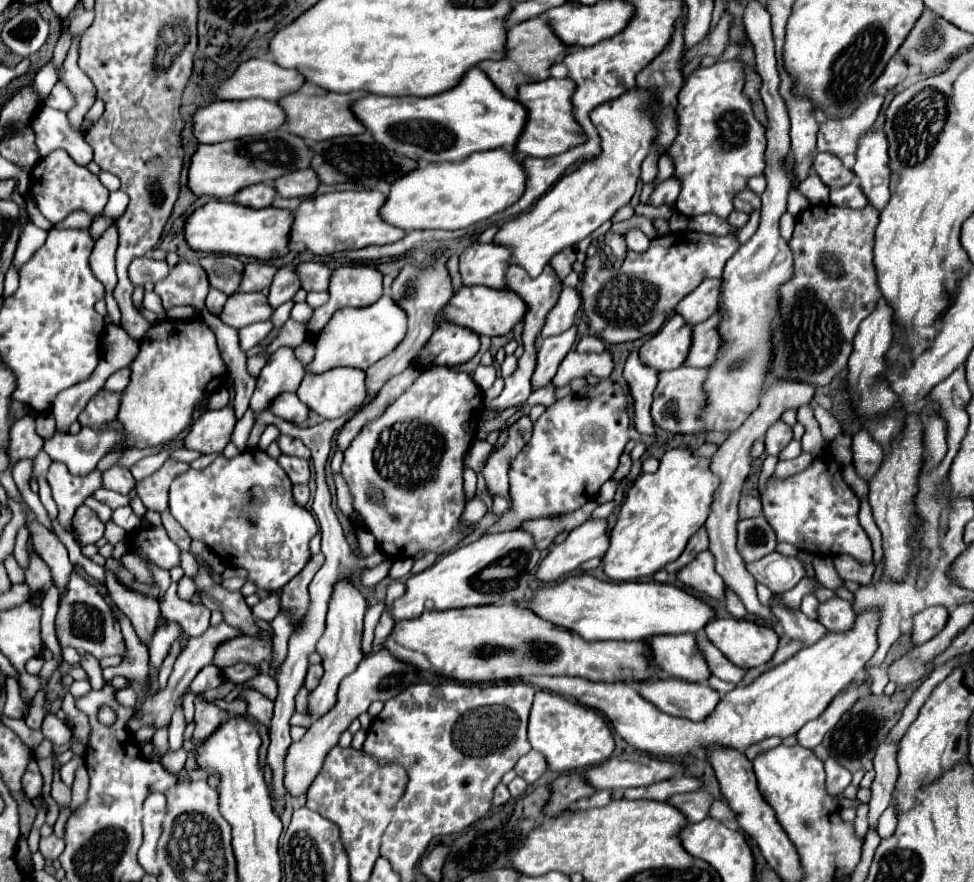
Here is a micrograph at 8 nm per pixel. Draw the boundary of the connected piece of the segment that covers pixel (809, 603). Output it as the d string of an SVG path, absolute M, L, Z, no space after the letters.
M814 594L807 595L804 597L801 603L801 611L807 615L809 618L817 620L817 607L819 606L819 601Z

